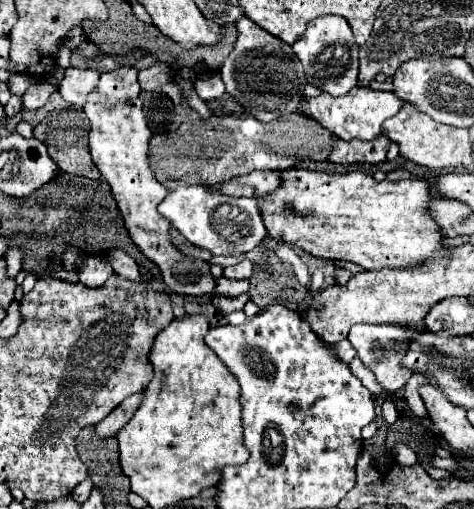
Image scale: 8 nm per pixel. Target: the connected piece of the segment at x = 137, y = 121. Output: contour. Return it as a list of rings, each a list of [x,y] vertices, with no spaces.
[[[119,67],[113,73],[101,75],[97,89],[87,95],[83,111],[91,125],[89,151],[93,163],[107,179],[133,243],[141,249],[145,257],[159,265],[165,285],[179,295],[213,293],[215,279],[209,273],[209,265],[197,265],[195,259],[183,255],[181,251],[177,251],[177,247],[173,247],[169,239],[169,221],[157,211],[157,205],[165,199],[167,189],[155,179],[149,165],[149,141],[153,135],[143,115],[139,93],[141,87],[137,81],[137,69]]]

